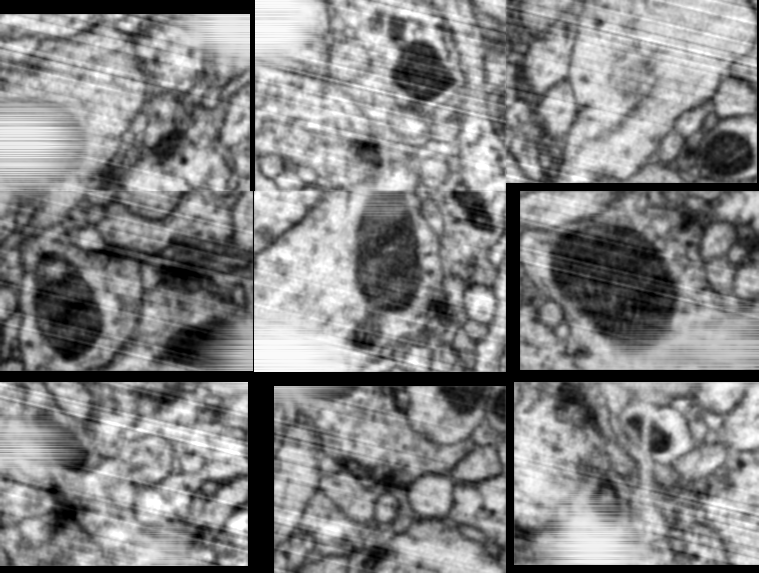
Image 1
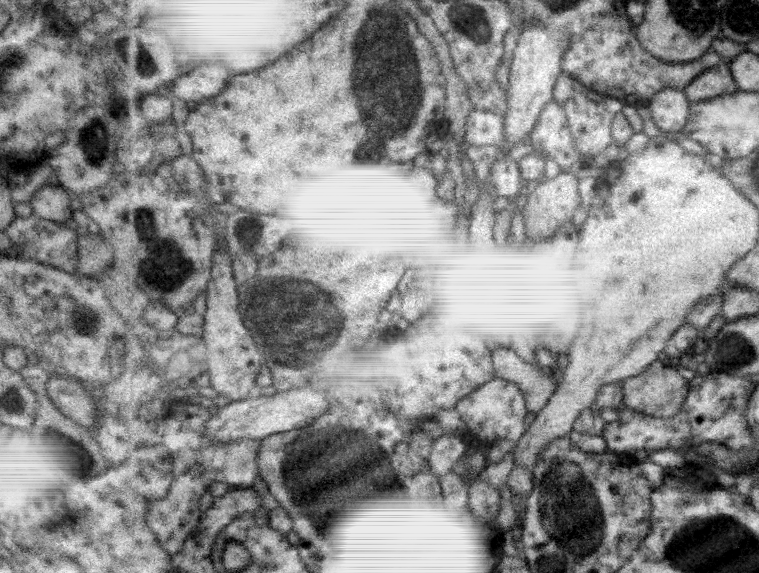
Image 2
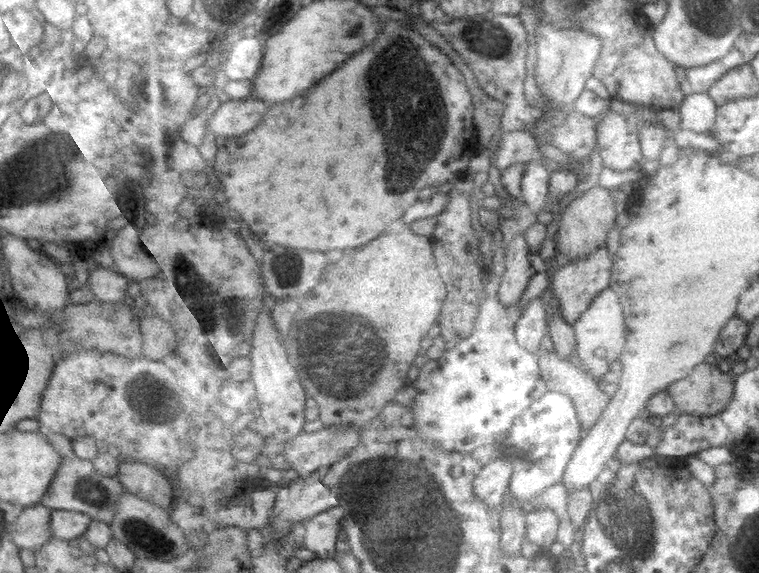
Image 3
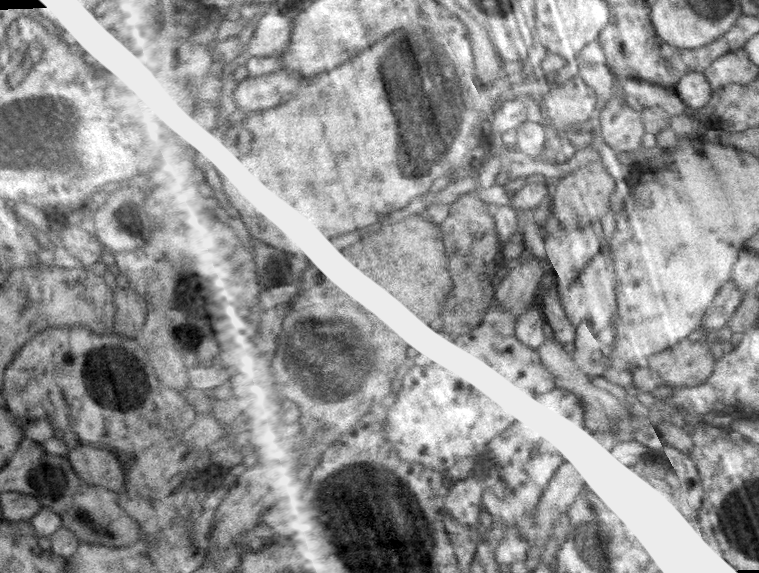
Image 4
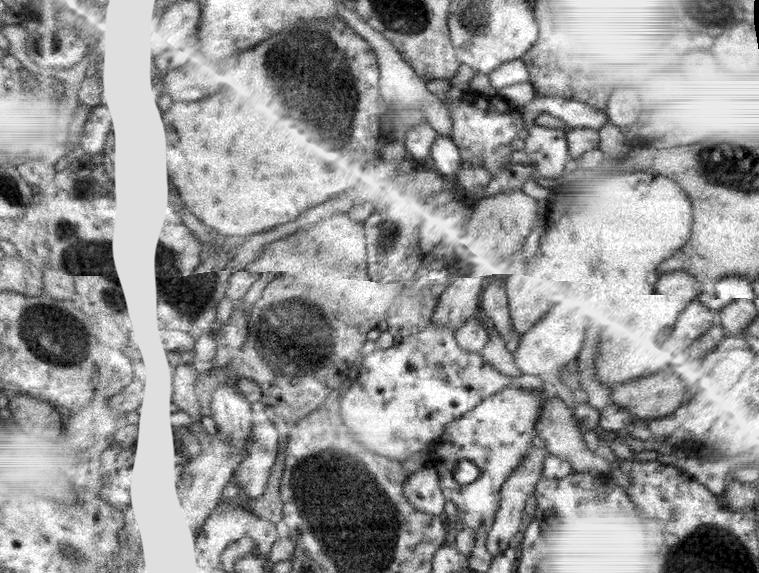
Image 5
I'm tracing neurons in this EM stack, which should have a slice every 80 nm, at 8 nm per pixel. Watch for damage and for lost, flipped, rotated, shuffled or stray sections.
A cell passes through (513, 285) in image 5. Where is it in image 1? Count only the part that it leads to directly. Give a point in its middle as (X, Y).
(548, 61)

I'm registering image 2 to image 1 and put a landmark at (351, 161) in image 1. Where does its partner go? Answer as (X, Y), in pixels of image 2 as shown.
(97, 352)

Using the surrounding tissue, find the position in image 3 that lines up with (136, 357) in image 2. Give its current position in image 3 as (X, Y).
(208, 435)

